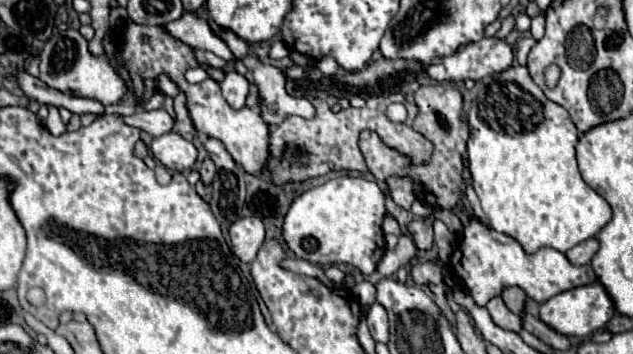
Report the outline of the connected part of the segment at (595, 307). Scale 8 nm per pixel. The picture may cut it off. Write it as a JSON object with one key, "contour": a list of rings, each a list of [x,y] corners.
{"contour":[[[583,285],[583,287],[575,287],[571,291],[563,291],[555,297],[551,297],[549,301],[545,301],[541,305],[539,311],[539,319],[543,319],[543,323],[547,323],[551,329],[555,329],[561,335],[567,337],[589,337],[597,331],[601,331],[605,327],[605,323],[613,317],[615,307],[613,301],[609,299],[607,291],[599,285]]]}

